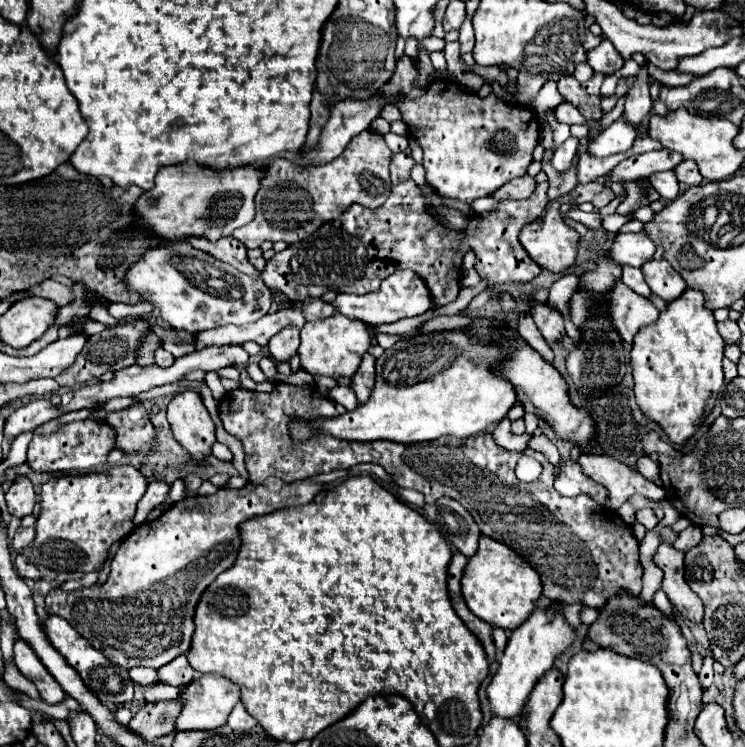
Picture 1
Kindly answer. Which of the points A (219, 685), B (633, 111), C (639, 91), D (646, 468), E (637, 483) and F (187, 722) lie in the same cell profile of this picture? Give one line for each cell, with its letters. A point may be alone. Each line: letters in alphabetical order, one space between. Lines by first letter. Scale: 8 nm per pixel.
A F
B C
D
E

